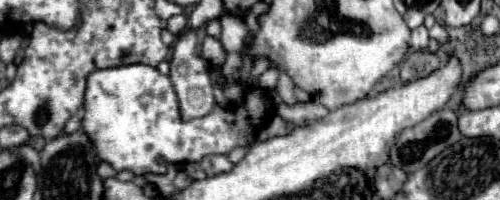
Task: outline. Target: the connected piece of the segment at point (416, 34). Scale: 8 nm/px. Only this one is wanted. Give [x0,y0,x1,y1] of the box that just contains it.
[409,26,429,50]

